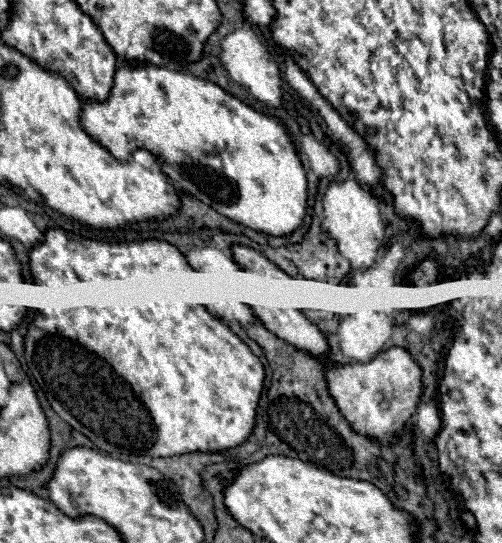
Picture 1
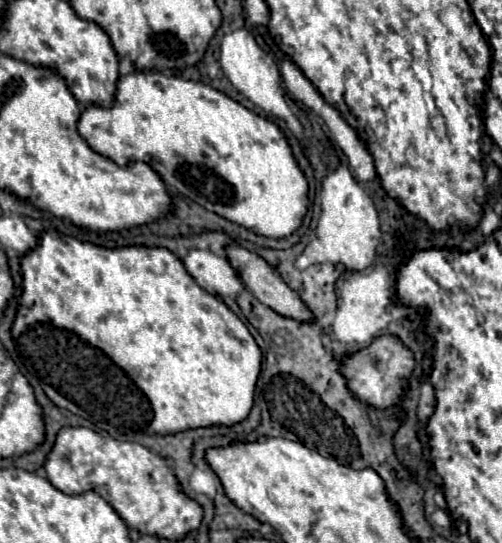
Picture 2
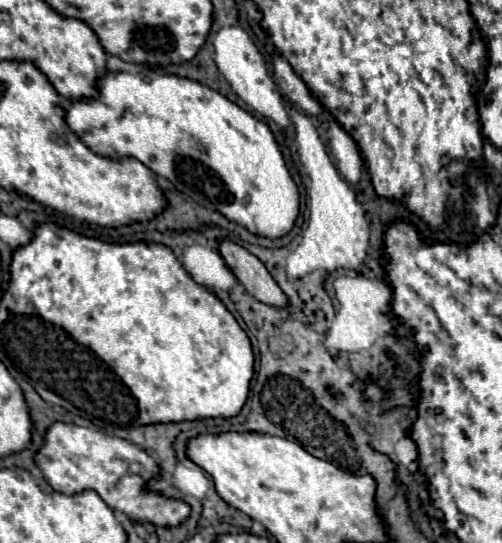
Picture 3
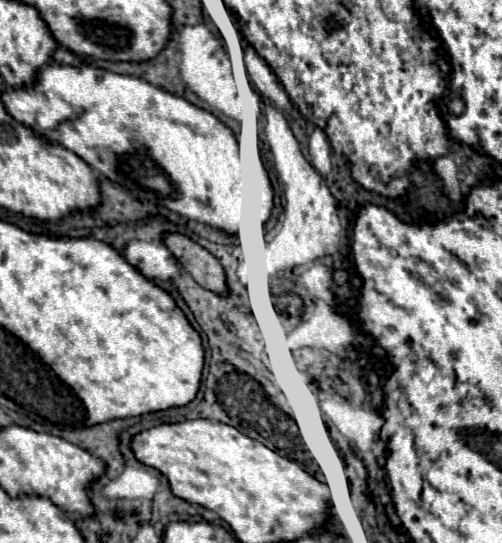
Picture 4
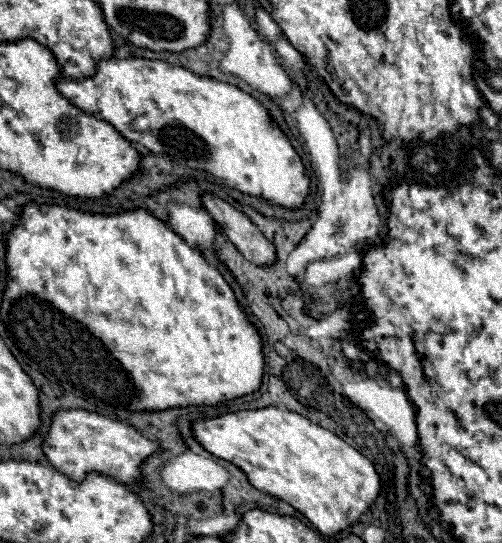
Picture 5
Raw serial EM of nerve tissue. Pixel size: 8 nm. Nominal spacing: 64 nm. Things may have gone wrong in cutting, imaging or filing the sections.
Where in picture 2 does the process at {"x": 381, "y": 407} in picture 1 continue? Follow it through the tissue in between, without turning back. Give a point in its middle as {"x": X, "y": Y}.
{"x": 378, "y": 376}

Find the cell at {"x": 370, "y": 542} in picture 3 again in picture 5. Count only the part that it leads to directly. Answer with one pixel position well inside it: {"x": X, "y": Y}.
{"x": 284, "y": 455}

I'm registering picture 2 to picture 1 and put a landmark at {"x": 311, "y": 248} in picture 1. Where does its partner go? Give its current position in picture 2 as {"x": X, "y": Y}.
{"x": 313, "y": 254}

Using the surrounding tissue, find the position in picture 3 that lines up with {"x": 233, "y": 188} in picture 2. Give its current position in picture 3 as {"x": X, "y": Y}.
{"x": 235, "y": 192}

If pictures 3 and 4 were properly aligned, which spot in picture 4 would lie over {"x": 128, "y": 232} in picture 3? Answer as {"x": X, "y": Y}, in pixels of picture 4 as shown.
{"x": 75, "y": 234}

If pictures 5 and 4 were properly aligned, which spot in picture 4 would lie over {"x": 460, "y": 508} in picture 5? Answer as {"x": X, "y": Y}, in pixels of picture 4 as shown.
{"x": 408, "y": 522}

